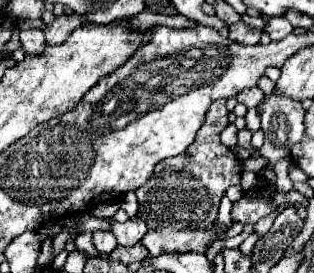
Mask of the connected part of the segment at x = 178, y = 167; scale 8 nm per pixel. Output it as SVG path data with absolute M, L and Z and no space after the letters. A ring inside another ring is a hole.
M214 101L206 115L204 127L196 135L196 143L192 143L182 155L160 161L150 183L136 191L140 203L138 217L144 219L150 229L206 229L216 223L220 199L226 195L230 185L240 183L242 175L238 157L220 141L220 133L226 129L226 125L226 101Z

